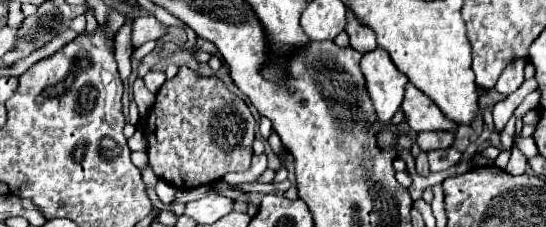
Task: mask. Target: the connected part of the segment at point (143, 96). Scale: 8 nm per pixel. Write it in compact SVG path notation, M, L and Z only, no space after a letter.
M137 77L137 79L133 81L133 99L135 99L137 107L139 107L139 115L141 115L141 117L145 117L145 115L147 115L147 111L149 111L149 107L153 105L155 95L145 87L143 77Z

